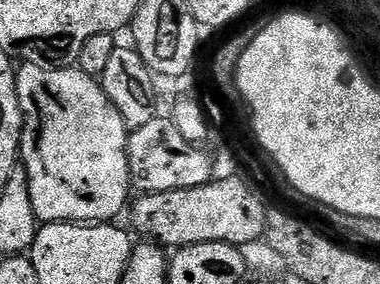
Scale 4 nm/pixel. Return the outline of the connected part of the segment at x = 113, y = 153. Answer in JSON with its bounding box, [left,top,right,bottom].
[16,62,131,224]

